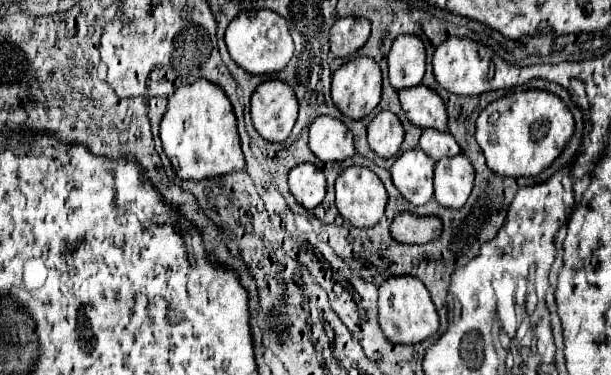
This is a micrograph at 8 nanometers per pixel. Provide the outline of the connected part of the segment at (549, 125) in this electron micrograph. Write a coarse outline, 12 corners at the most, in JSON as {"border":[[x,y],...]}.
{"border":[[515,92],[477,118],[501,176],[537,176],[573,138],[555,94]]}

